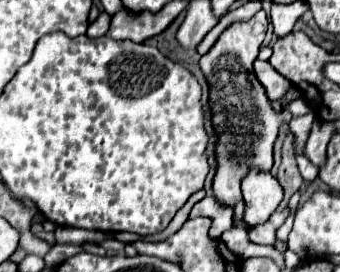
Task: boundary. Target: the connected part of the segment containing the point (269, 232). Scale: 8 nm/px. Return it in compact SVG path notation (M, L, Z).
M274 211L268 221L262 225L254 225L250 229L250 241L260 243L260 245L272 245L276 241L276 229L284 223L286 211Z

